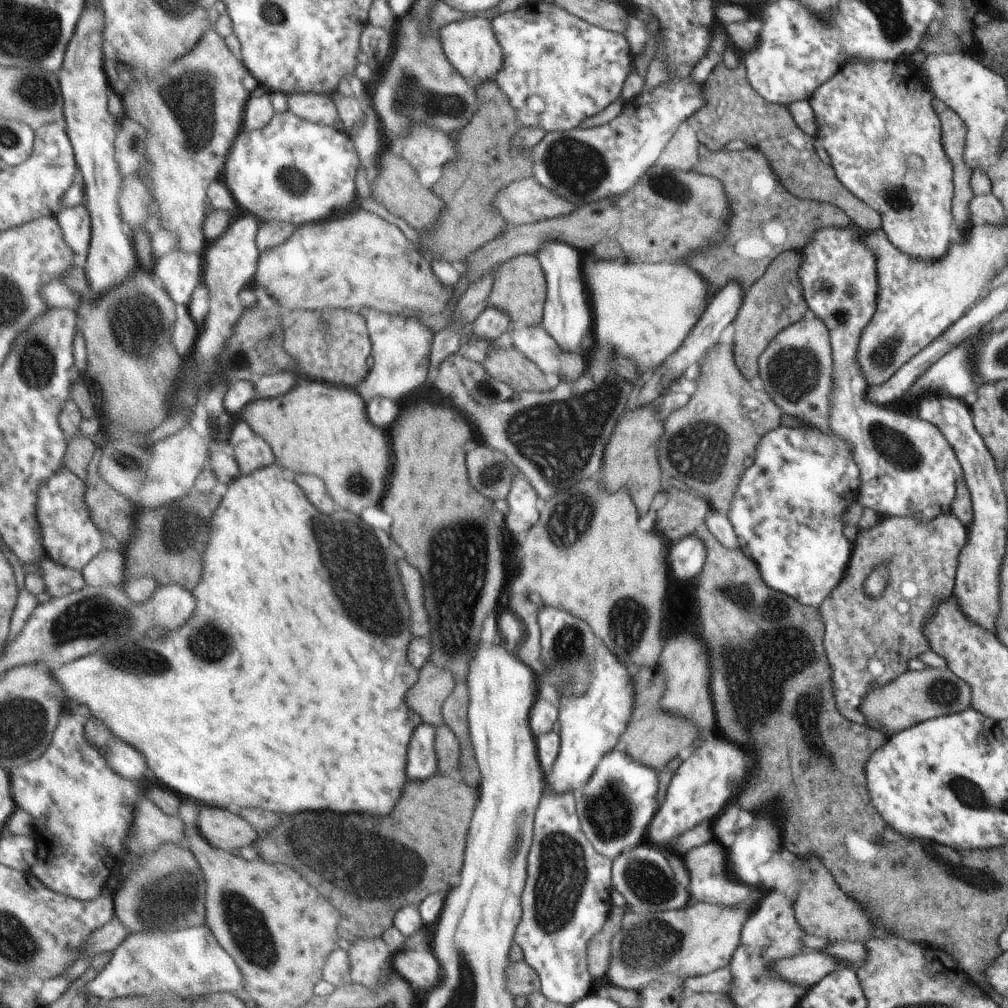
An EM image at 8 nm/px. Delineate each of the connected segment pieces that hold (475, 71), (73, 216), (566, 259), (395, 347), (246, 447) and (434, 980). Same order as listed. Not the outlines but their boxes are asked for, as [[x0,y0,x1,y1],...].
[[441,18,504,87],[58,205,93,256],[536,241,592,351],[356,309,435,401],[238,435,278,475],[393,950,440,990]]

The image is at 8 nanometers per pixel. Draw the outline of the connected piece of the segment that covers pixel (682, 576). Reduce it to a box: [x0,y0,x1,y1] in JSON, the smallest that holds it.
[670,533,705,580]

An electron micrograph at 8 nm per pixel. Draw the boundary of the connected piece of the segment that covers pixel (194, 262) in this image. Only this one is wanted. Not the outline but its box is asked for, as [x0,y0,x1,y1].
[154,248,205,304]

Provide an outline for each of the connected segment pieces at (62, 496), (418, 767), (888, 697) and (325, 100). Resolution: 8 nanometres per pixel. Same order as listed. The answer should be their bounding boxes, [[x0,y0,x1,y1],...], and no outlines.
[[39,466,106,571],[407,722,438,782],[863,667,972,736],[288,93,340,127]]

